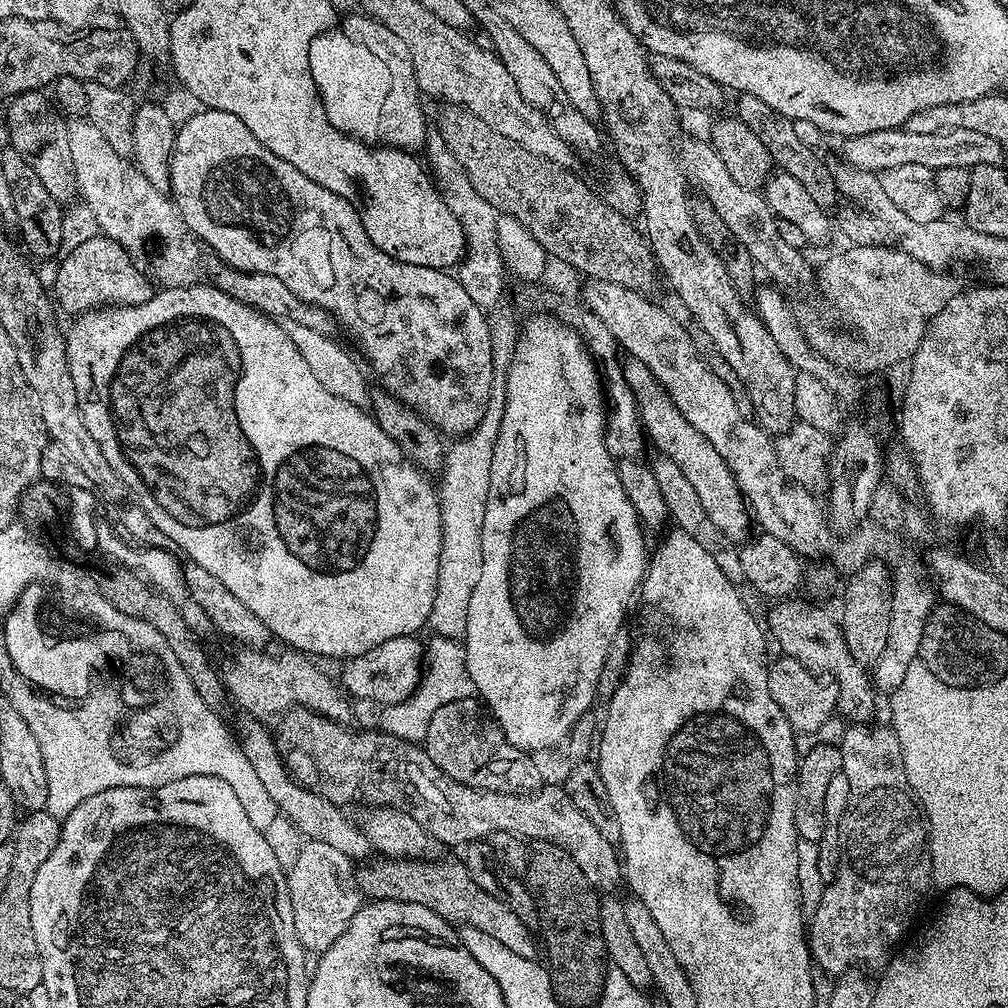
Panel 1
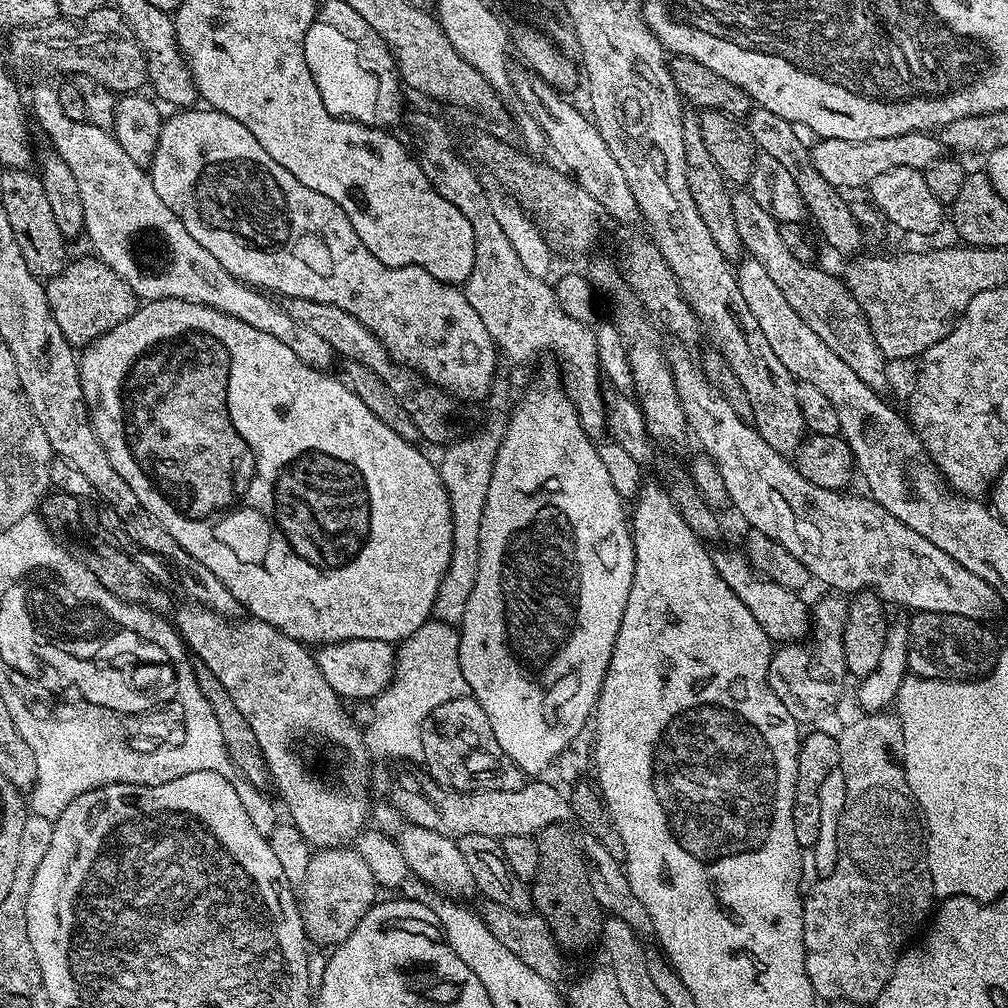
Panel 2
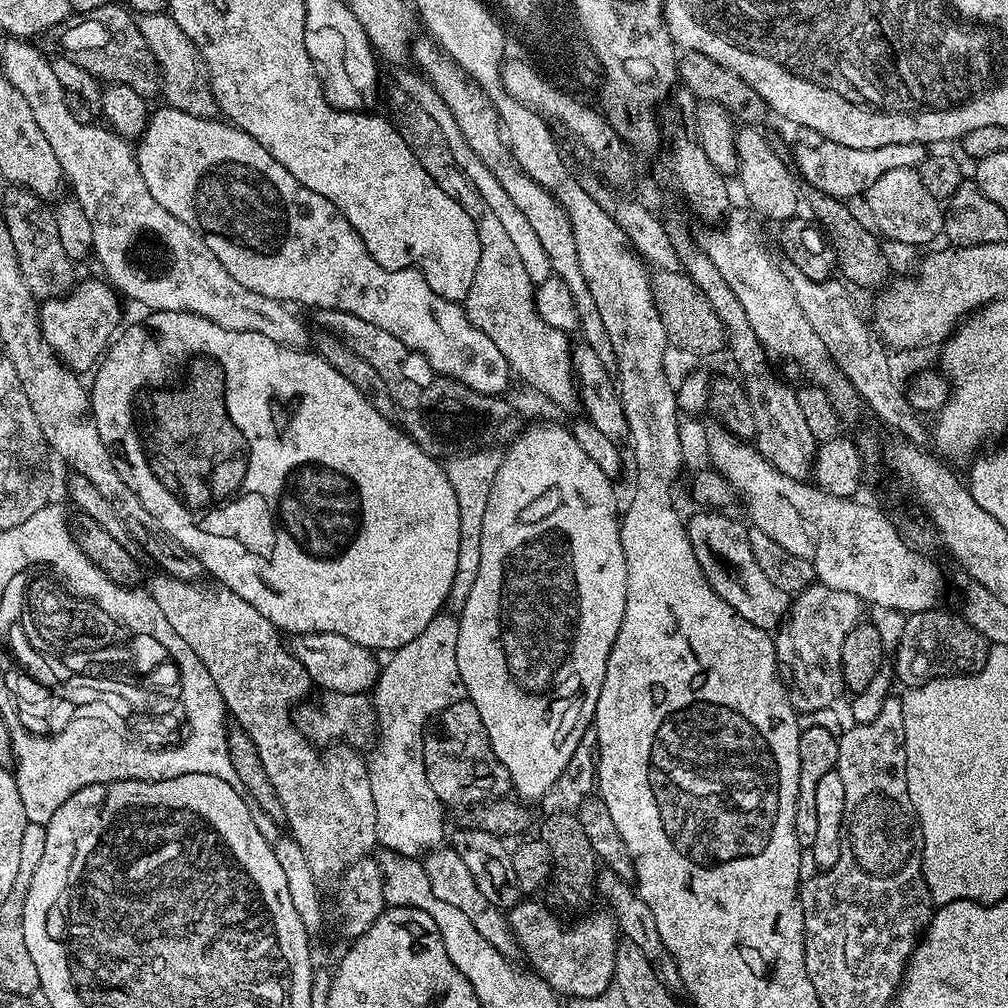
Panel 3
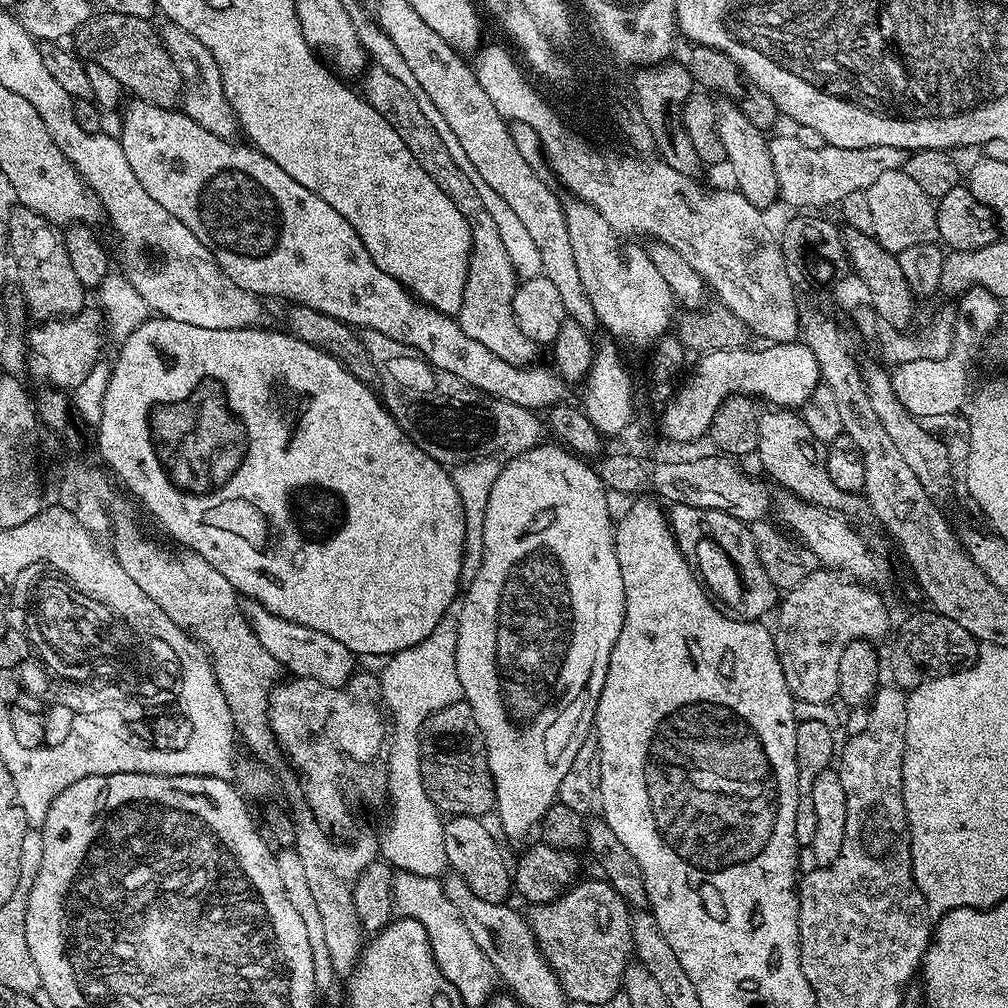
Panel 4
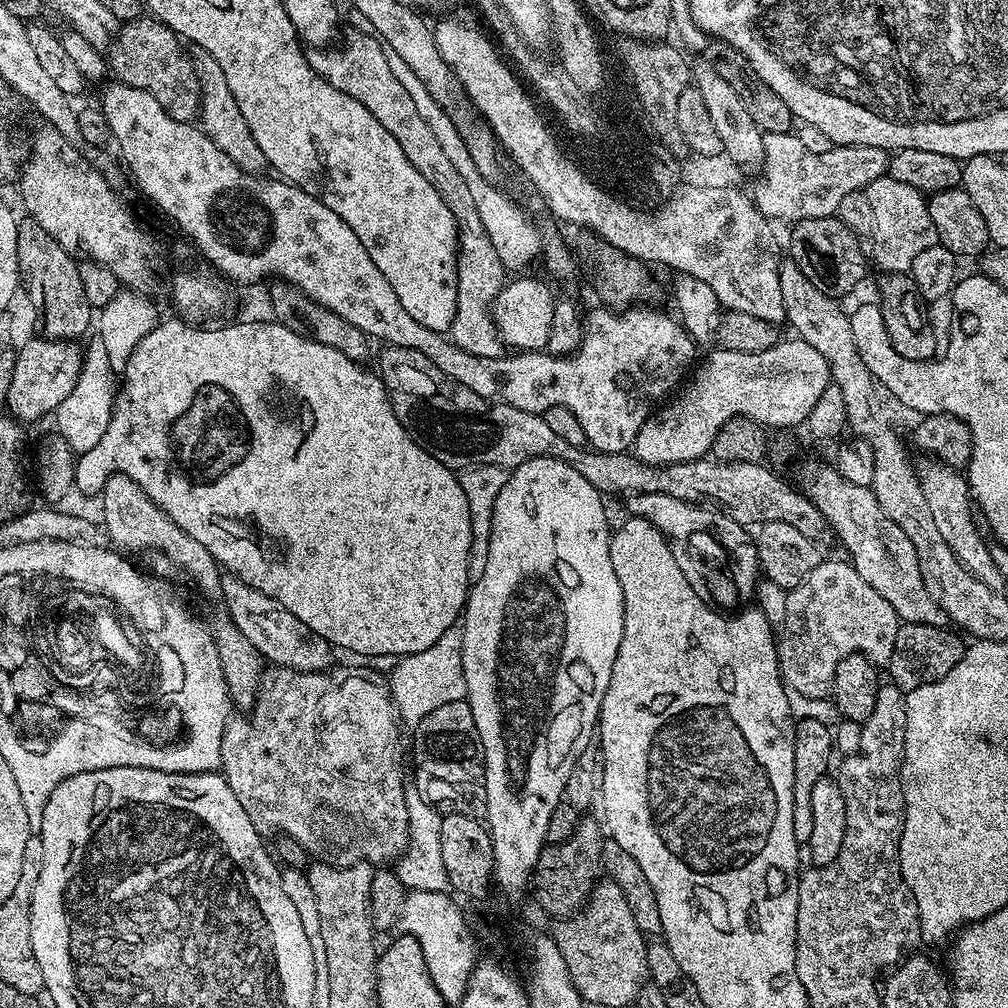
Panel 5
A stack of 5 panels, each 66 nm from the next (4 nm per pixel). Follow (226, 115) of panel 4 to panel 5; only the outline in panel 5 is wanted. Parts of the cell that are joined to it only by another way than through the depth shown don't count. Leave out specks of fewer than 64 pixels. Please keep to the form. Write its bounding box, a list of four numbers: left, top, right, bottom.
[190,47,266,173]

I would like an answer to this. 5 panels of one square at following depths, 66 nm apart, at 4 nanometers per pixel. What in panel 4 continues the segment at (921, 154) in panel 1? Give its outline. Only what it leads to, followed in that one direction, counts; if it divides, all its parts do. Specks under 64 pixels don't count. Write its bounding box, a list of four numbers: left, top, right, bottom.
[768,135,908,210]

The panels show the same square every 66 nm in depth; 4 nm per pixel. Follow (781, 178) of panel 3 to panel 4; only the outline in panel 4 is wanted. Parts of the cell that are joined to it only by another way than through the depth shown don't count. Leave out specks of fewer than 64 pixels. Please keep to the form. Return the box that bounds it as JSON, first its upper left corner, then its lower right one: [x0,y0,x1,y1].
[716,98,780,210]

